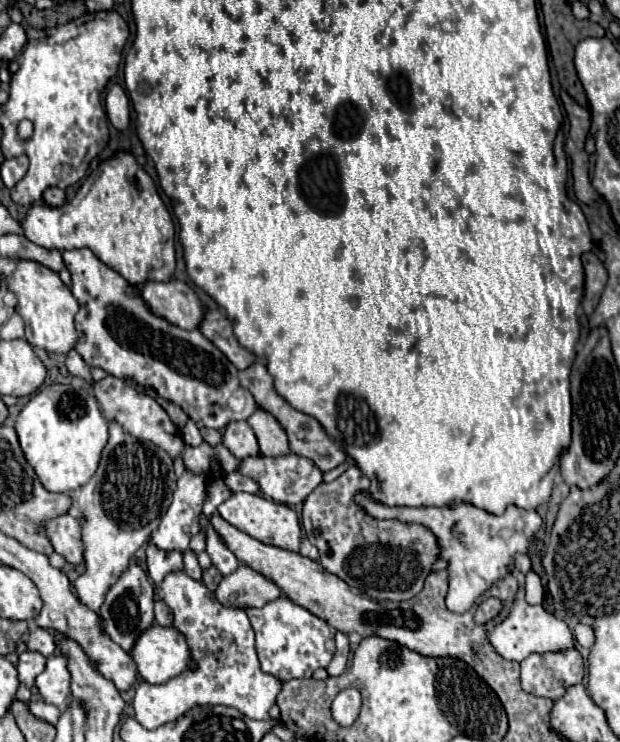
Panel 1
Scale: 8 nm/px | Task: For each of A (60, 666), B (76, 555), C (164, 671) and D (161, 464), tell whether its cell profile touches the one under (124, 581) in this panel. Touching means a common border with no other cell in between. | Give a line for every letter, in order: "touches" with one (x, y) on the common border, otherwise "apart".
A: apart
B: apart
C: touches (139, 636)
D: touches (112, 585)

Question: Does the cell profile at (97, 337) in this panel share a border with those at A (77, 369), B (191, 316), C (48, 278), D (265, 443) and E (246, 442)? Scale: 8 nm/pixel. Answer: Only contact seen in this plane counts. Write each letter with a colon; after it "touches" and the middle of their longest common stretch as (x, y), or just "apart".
A: touches (82, 358)
B: touches (162, 316)
C: touches (74, 316)
D: touches (252, 414)
E: touches (233, 420)

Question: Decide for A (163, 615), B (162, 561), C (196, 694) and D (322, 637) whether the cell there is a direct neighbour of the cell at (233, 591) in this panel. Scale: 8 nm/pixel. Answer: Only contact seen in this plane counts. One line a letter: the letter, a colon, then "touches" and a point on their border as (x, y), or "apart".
A: apart
B: apart
C: touches (225, 604)
D: touches (264, 604)

